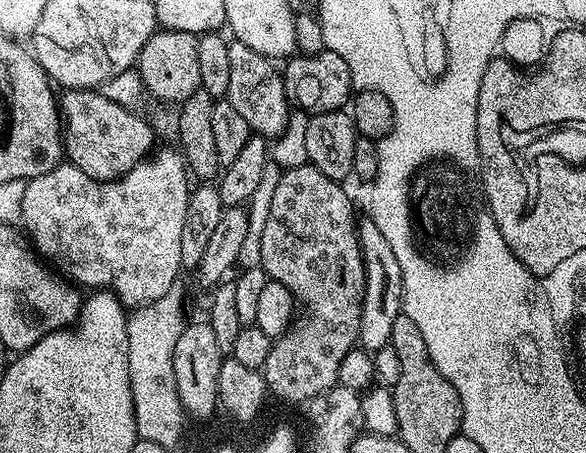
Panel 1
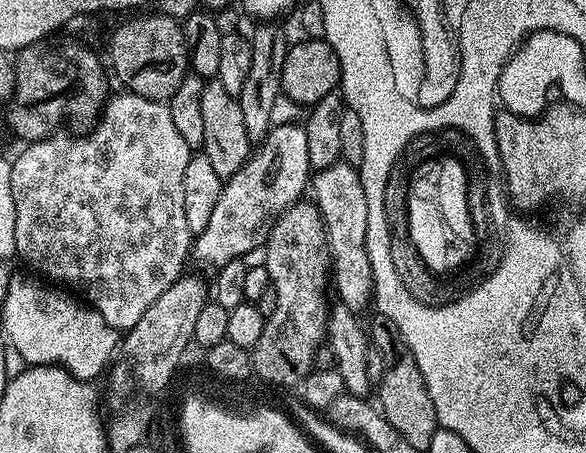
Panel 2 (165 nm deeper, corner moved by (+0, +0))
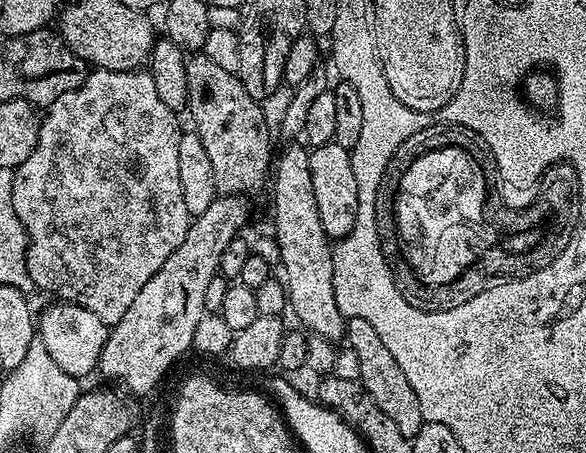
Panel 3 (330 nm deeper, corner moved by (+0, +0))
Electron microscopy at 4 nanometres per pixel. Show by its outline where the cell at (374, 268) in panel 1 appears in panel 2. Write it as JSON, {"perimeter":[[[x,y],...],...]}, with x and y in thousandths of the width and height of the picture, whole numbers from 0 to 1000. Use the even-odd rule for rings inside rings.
{"perimeter":[[[582,358],[544,373],[531,391],[529,433],[549,472],[556,508],[560,558],[567,563],[563,618],[572,656],[601,689],[619,691],[619,680],[637,669],[635,598],[631,561],[625,552],[625,419],[609,364]]]}

